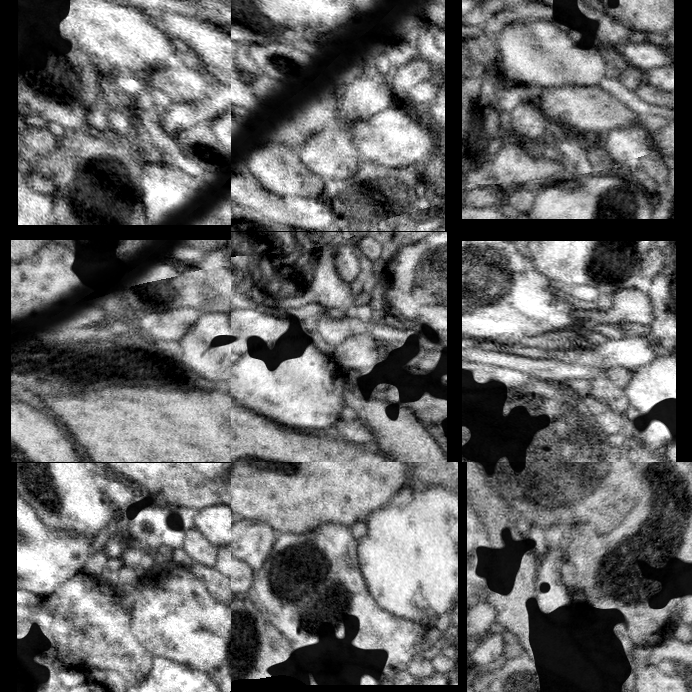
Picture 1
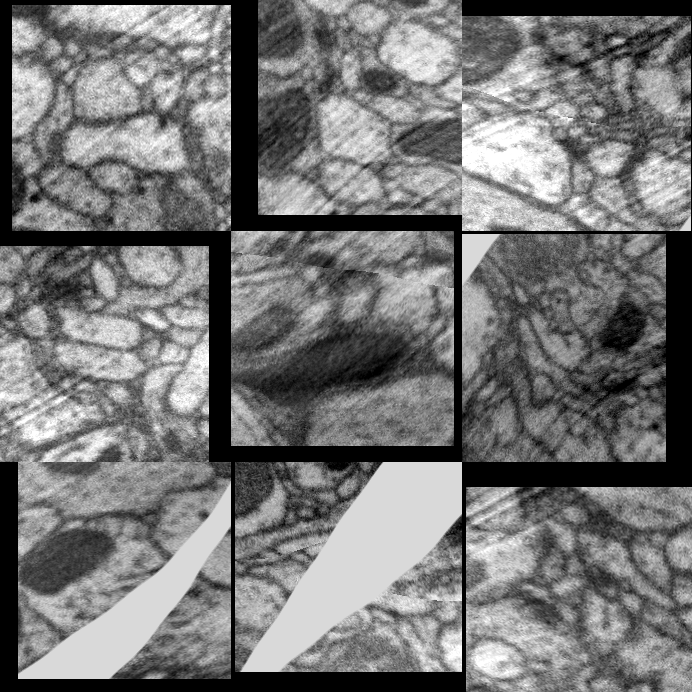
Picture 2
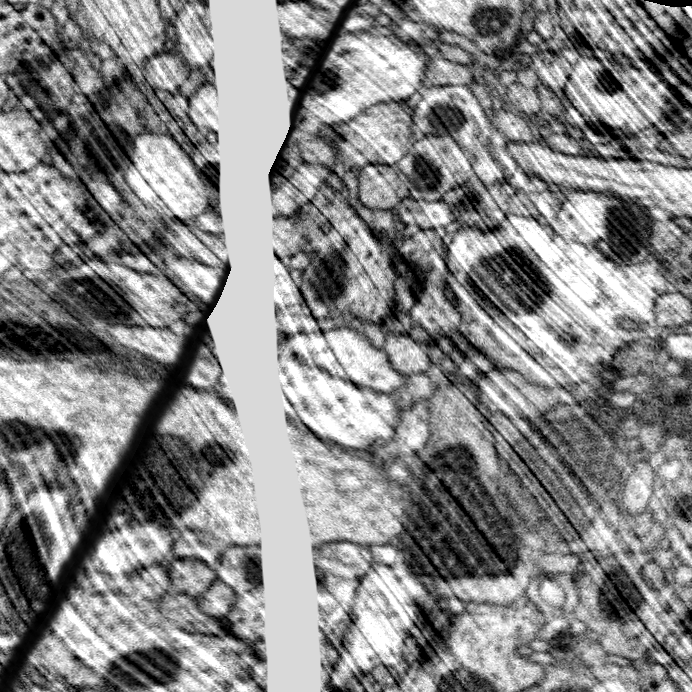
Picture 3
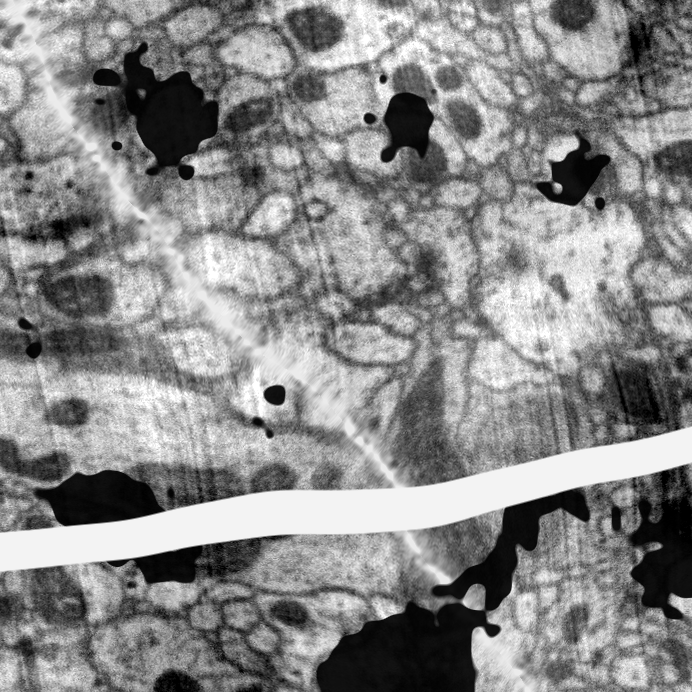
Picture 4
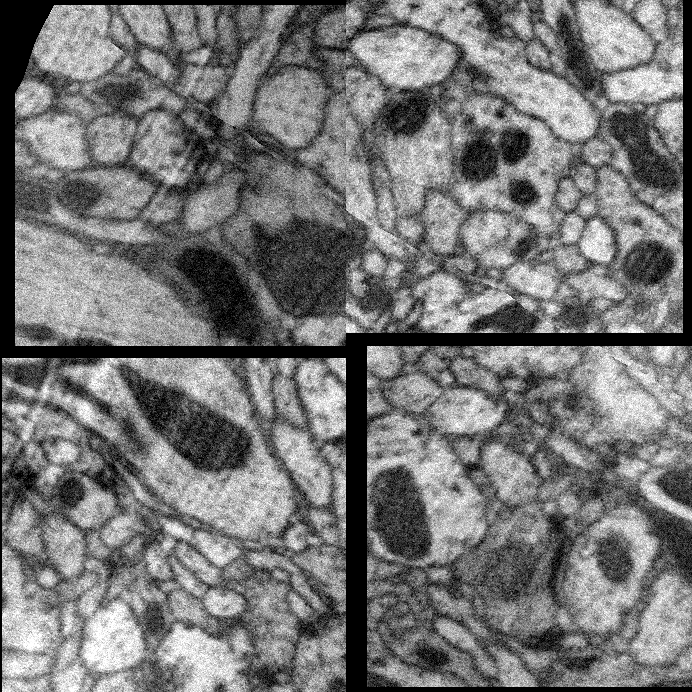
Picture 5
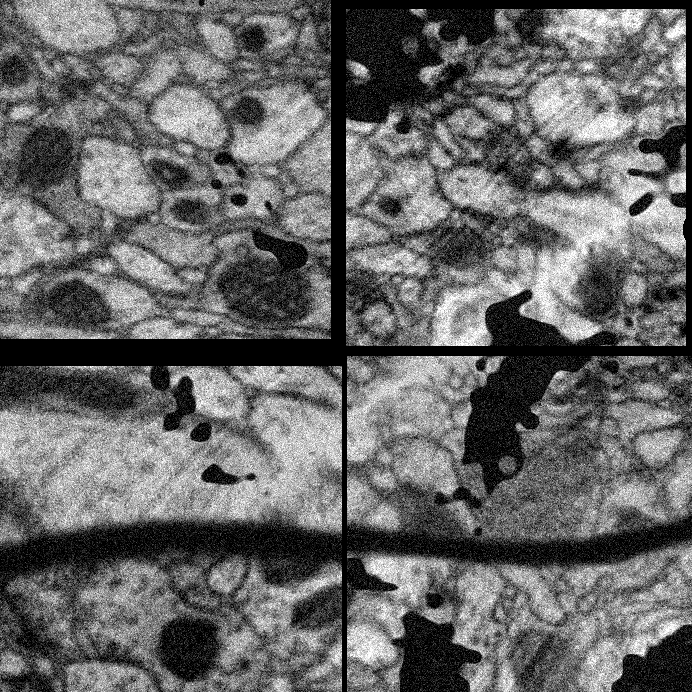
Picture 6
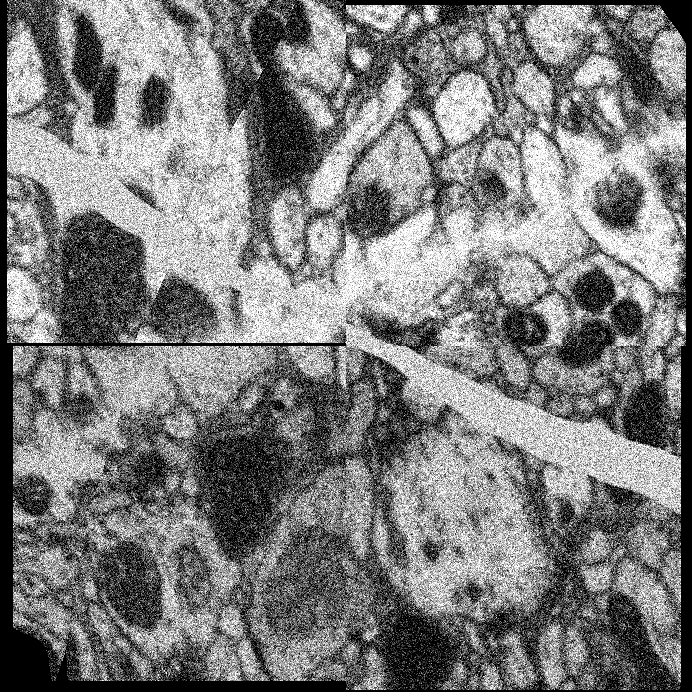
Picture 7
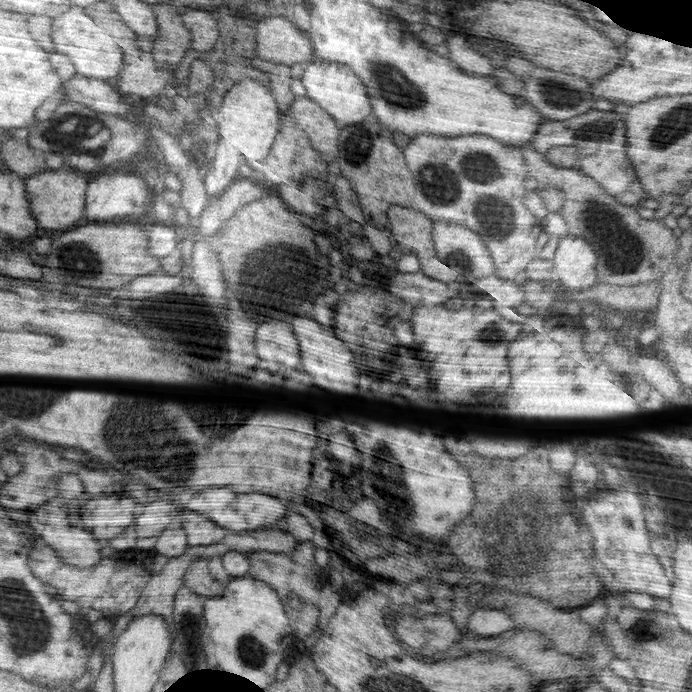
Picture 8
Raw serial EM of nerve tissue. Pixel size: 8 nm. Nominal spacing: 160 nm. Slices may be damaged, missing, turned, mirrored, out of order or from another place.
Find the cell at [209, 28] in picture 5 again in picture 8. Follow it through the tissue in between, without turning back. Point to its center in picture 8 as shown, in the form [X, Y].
[134, 14]

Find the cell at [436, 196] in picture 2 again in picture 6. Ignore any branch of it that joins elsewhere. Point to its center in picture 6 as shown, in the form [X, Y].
[180, 250]

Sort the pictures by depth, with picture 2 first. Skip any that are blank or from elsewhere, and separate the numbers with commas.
2, 1, 6, 3, 4, 7, 8, 5

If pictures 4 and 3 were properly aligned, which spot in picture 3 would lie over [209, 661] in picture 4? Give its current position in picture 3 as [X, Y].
[167, 639]

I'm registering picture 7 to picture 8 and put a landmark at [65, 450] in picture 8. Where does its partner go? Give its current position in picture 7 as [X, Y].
[46, 204]

